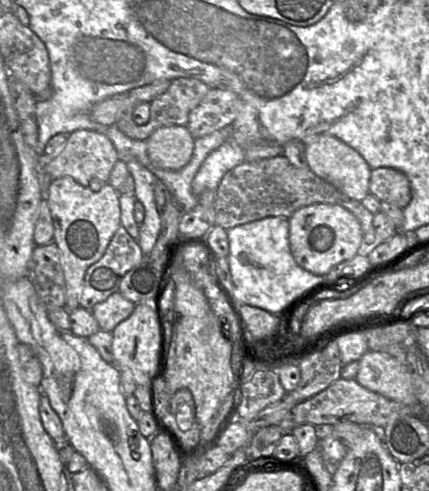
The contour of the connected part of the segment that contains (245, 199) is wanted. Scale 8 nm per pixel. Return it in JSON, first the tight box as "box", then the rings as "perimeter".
{"box":[214,155,380,256],"perimeter":[[[284,155],[255,161],[244,161],[227,171],[215,192],[214,225],[229,230],[236,226],[266,217],[290,218],[301,207],[316,203],[338,205],[350,211],[360,222],[363,238],[358,254],[367,256],[380,243],[373,227],[373,217],[358,201],[349,198],[336,187],[314,174],[309,167],[297,168]]]}

